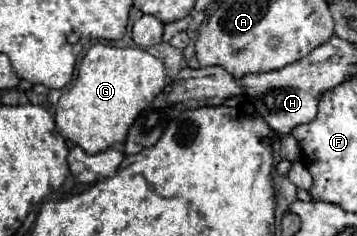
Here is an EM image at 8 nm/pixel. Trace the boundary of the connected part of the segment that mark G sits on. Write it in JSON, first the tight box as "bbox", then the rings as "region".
{"bbox":[56,44,166,154],"region":[[[94,44],[88,48],[86,56],[82,58],[80,66],[78,66],[78,78],[74,80],[72,88],[68,92],[64,92],[58,100],[58,108],[56,108],[56,132],[60,136],[64,136],[66,140],[82,146],[88,154],[98,154],[104,152],[108,148],[120,146],[126,140],[128,128],[134,124],[136,116],[148,106],[152,104],[152,100],[164,90],[166,86],[166,66],[162,60],[158,60],[156,56],[148,54],[142,48],[114,48],[114,46],[106,46],[106,44]]]}

